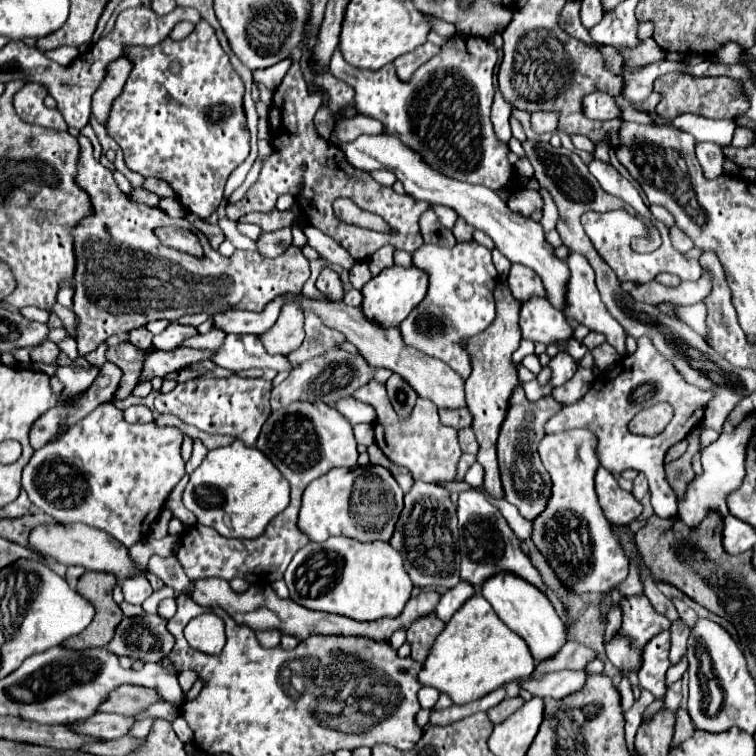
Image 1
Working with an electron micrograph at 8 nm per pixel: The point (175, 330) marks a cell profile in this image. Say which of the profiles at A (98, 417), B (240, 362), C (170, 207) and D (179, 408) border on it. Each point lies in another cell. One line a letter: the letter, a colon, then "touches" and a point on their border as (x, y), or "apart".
A: apart
B: apart
C: apart
D: apart

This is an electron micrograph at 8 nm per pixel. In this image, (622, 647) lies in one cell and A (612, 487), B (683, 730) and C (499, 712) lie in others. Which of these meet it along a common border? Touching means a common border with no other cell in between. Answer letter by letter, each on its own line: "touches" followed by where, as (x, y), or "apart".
A: apart
B: apart
C: apart

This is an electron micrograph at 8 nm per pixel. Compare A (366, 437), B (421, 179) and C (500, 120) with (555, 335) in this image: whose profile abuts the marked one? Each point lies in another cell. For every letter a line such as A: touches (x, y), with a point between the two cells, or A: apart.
A: apart
B: touches (552, 306)
C: apart

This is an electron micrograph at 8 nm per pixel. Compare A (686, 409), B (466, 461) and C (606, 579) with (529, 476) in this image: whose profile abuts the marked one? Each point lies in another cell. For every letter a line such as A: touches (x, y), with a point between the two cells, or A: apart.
A: touches (550, 418)
B: apart
C: touches (549, 476)

